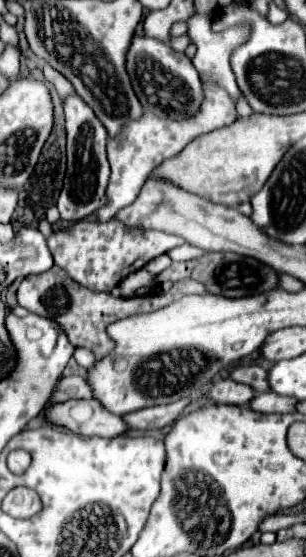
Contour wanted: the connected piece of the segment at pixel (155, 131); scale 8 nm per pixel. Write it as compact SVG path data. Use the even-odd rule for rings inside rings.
M201 82L201 86L203 86L205 96L203 96L203 106L201 106L199 114L193 114L191 118L183 118L183 120L171 120L171 118L155 118L155 114L147 114L147 110L145 110L143 118L139 118L135 122L127 122L127 126L123 126L123 138L107 140L107 158L111 164L111 180L109 180L109 188L107 188L109 204L105 208L97 210L97 216L101 222L111 220L119 208L131 204L137 198L149 172L153 168L157 168L163 160L177 156L195 138L209 134L217 128L229 126L237 120L237 110L235 110L233 100L219 84Z

